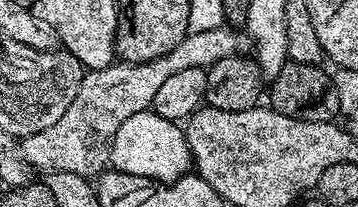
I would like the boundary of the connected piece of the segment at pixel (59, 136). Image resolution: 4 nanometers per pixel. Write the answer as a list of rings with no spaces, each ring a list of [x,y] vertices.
[[[223,24],[211,28],[209,32],[189,33],[184,40],[180,40],[180,44],[176,44],[176,48],[172,48],[172,52],[156,60],[118,60],[108,68],[86,70],[82,76],[82,87],[76,92],[76,100],[68,104],[68,112],[64,112],[64,116],[60,116],[52,128],[44,128],[44,132],[29,134],[21,139],[23,157],[38,172],[74,172],[87,179],[102,174],[110,161],[113,137],[119,131],[120,124],[133,113],[151,109],[156,92],[167,79],[186,68],[207,69],[224,57],[243,53],[243,35],[238,35],[234,30],[237,29]]]

